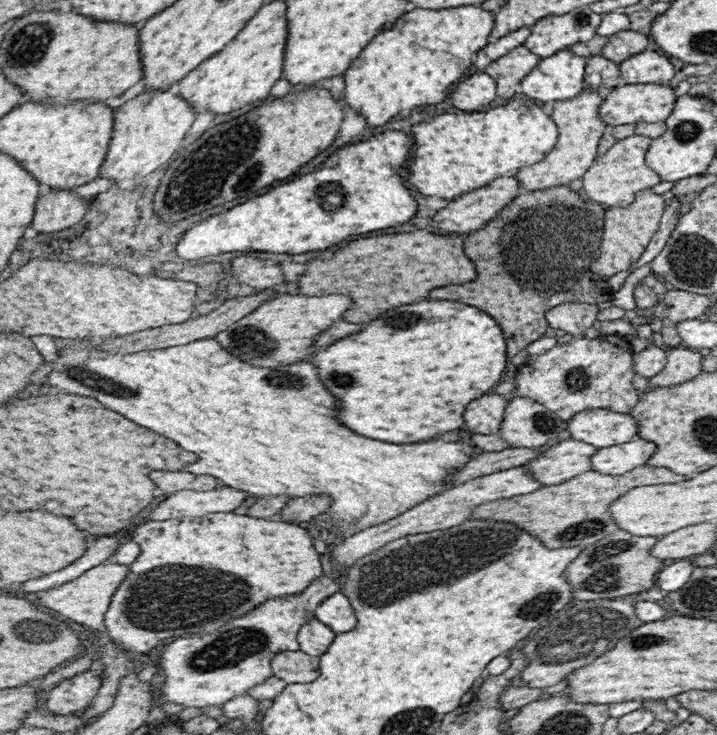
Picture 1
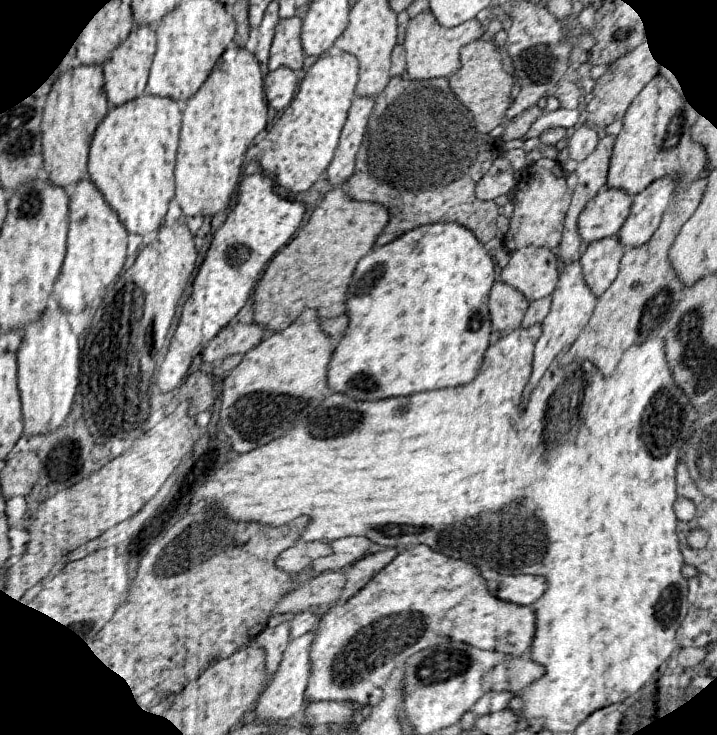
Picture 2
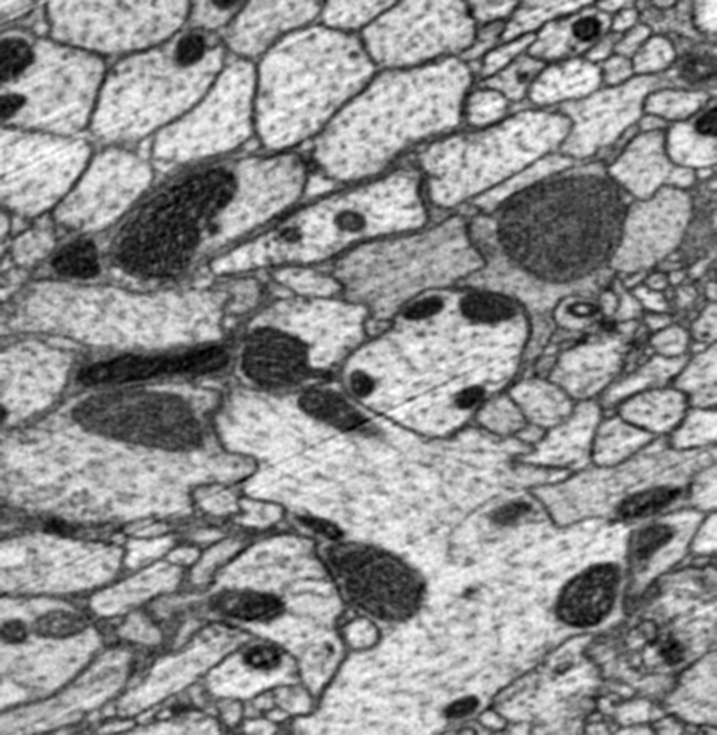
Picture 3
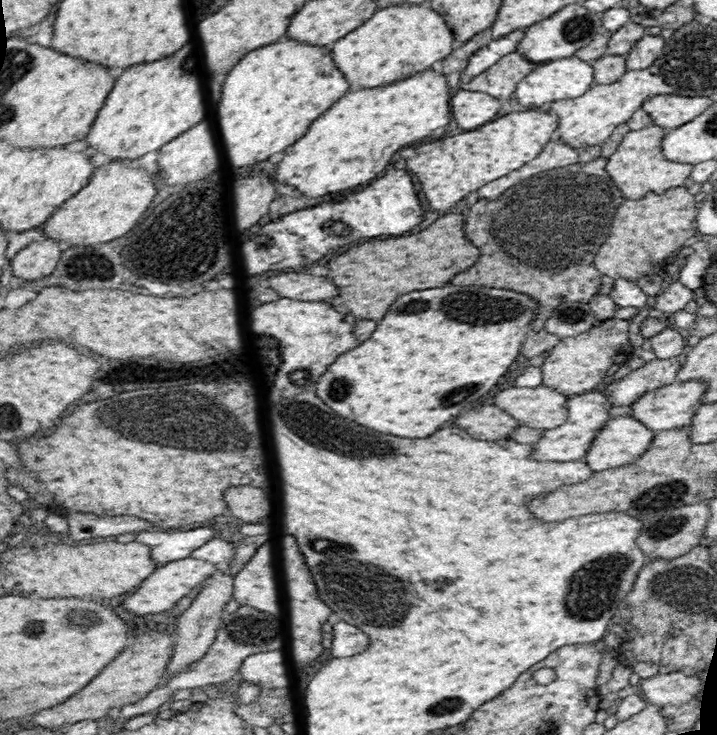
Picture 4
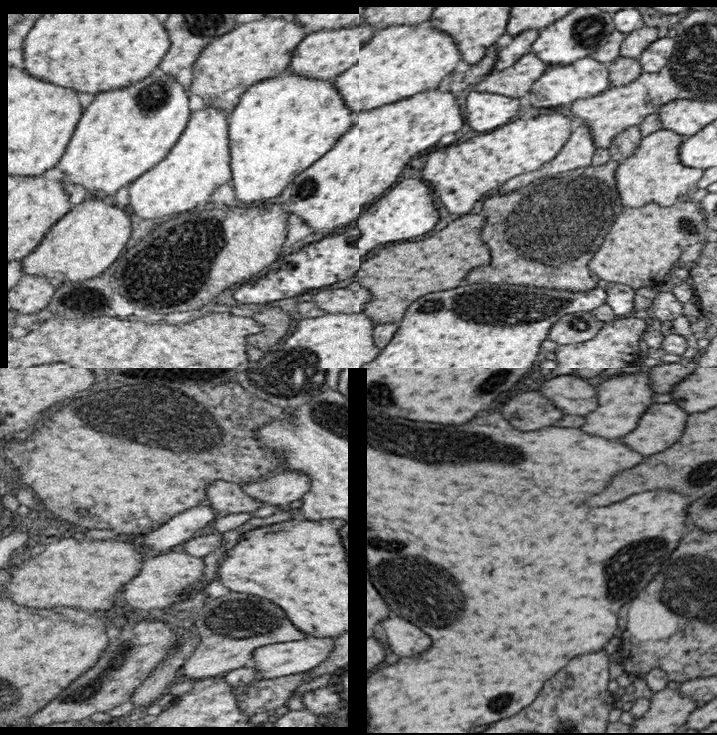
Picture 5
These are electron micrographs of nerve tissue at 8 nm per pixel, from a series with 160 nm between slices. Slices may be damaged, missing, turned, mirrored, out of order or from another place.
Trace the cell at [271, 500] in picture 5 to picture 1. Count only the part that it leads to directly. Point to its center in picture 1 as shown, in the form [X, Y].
[184, 503]

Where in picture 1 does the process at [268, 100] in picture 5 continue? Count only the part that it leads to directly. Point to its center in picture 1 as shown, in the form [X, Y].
[336, 12]

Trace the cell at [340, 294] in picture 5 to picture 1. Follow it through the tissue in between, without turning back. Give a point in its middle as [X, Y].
[259, 274]

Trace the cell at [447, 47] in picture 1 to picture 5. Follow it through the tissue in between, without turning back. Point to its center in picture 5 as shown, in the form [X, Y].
[362, 159]

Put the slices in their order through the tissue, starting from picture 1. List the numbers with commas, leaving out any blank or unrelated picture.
1, 2, 3, 4, 5

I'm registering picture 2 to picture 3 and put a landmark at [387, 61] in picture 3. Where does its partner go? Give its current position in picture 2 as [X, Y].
[182, 112]

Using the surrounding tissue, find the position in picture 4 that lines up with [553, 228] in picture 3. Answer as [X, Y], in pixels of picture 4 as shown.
[543, 229]

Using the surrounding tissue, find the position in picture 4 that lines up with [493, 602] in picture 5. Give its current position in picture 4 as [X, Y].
[454, 606]

